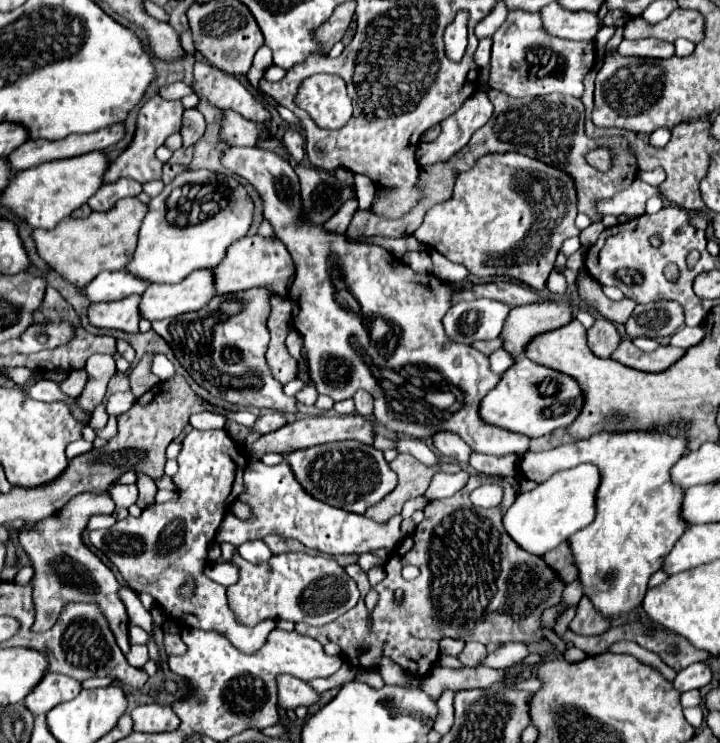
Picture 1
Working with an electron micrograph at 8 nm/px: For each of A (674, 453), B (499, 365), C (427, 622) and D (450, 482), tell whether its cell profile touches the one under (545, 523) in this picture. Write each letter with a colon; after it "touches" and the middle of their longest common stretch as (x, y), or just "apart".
A: touches (594, 495)
B: apart
C: touches (511, 537)
D: apart

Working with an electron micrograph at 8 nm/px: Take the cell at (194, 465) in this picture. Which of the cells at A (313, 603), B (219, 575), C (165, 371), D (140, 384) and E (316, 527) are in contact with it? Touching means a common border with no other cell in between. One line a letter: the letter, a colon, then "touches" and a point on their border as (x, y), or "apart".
A: touches (237, 620)
B: touches (211, 578)
C: apart
D: apart
E: touches (219, 524)

